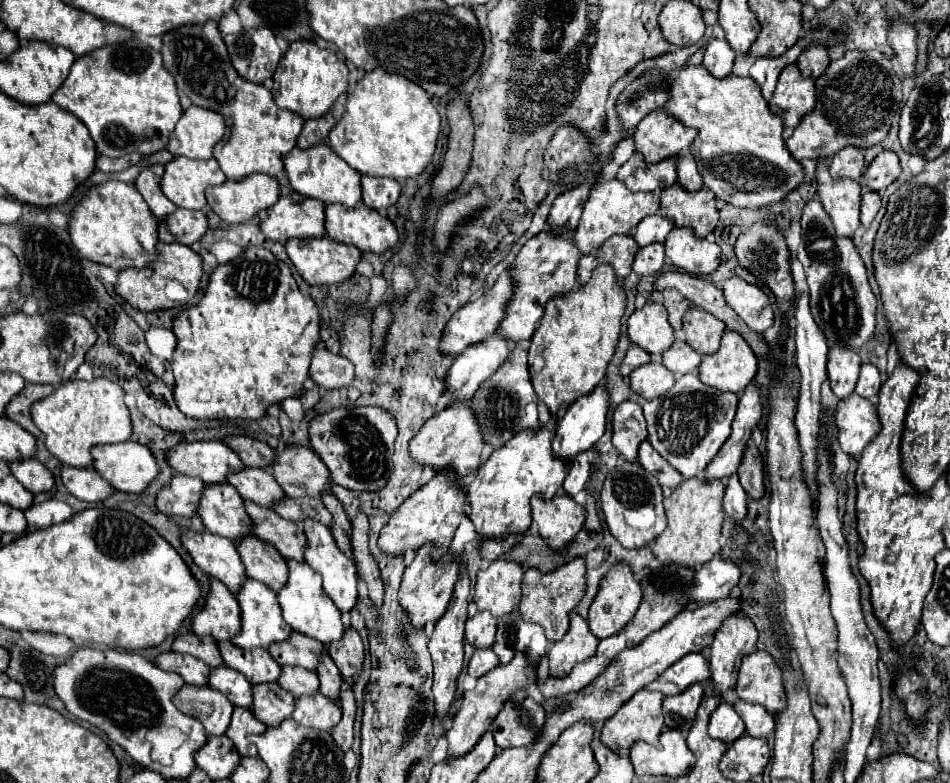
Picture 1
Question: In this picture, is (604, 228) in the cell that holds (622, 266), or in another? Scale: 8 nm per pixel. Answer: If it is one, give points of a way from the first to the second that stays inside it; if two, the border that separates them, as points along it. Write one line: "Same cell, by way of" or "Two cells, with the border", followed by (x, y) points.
Two cells, with the border (591, 254), (592, 252), (597, 252), (602, 247), (602, 244), (612, 236), (631, 235)

